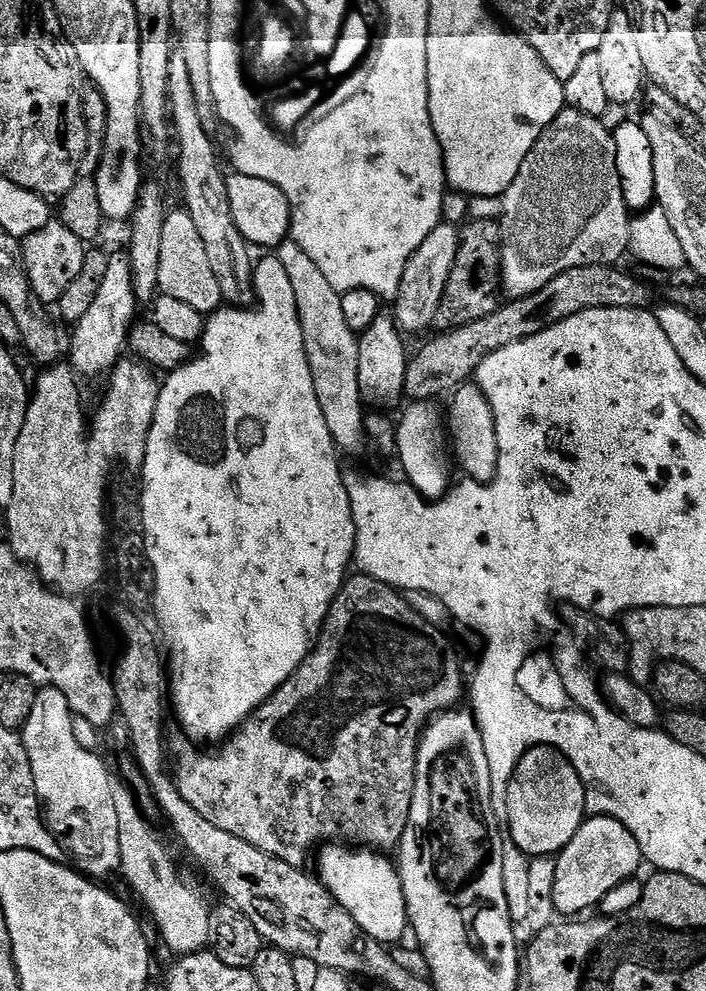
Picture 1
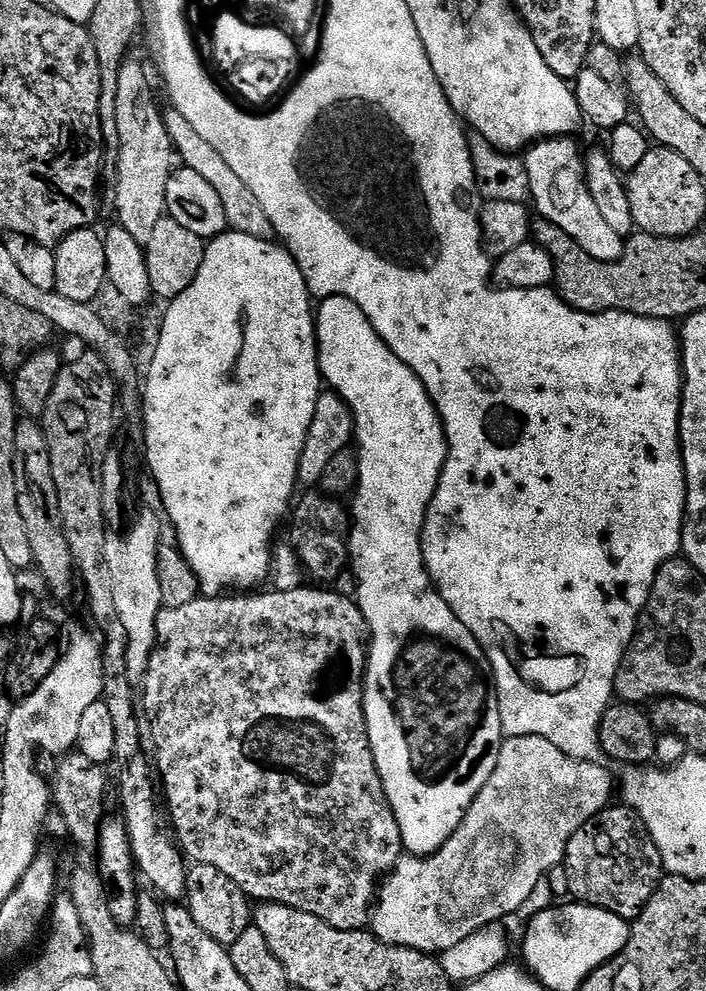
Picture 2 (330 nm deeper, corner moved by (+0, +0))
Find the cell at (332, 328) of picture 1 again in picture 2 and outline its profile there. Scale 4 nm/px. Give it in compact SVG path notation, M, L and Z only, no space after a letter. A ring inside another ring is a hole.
M169 107L163 113L163 118L172 144L176 148L179 163L194 170L194 174L202 174L202 178L210 182L214 194L218 194L218 202L222 202L222 210L226 210L229 229L271 241L274 233L270 226L270 218L266 218L266 210L262 210L258 198L254 198L250 191L250 186L246 186L246 182L242 182L242 178L238 178L238 174L234 174L234 170L226 166L226 158L222 158L222 154L218 154L218 150L214 150L214 146L210 146L210 142L206 142L206 138L202 138L202 134L198 134L198 130L194 130L194 126L190 126L190 122L186 122L186 118L182 118L182 114L178 114L176 108Z

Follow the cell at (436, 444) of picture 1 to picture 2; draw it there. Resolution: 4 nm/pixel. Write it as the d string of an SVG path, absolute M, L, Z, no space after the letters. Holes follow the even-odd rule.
M326 296L319 301L315 309L316 317L316 349L320 359L320 375L323 383L331 391L337 392L344 399L344 405L352 411L352 422L354 425L354 448L359 455L357 462L358 478L354 489L356 501L350 504L350 531L348 534L348 558L350 561L350 576L356 579L356 592L354 599L356 605L362 610L362 614L368 623L368 670L364 674L364 717L368 727L368 747L374 754L374 762L378 774L382 778L382 786L386 790L386 798L394 810L394 818L398 822L398 830L402 830L402 842L404 851L410 856L432 856L439 848L448 841L458 830L458 826L466 818L474 798L490 782L490 774L494 774L494 766L498 766L498 754L502 750L505 742L505 734L502 730L502 714L498 706L498 698L494 687L494 677L492 667L482 650L480 643L458 622L458 614L446 606L446 602L436 591L435 584L428 576L428 568L424 565L424 545L422 537L424 535L424 519L428 513L430 502L436 493L436 487L440 481L440 475L444 469L445 462L448 461L448 439L444 433L444 423L440 420L440 415L436 413L434 402L422 386L418 374L382 342L382 338L370 326L366 314L358 310L350 298L341 296Z

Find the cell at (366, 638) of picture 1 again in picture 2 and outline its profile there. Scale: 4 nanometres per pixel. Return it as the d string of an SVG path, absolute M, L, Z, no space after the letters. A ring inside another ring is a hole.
M301 586L294 590L271 590L272 592L260 592L255 594L224 594L219 598L197 598L190 602L190 606L178 606L177 608L164 608L161 611L156 623L156 648L152 651L152 657L148 663L148 669L144 671L142 681L142 712L146 717L146 724L152 727L150 732L150 744L156 747L156 760L154 756L154 768L158 773L159 783L162 785L162 796L166 801L166 812L172 815L170 828L174 833L174 839L181 852L192 864L205 864L222 870L226 878L238 882L238 886L253 901L271 902L273 904L285 904L294 910L302 910L306 914L314 914L314 918L322 918L334 930L346 930L347 932L358 932L369 927L374 911L374 905L378 899L378 889L385 876L396 867L400 857L405 855L404 843L402 842L402 830L398 830L398 822L394 818L394 810L386 798L386 790L382 786L382 778L376 769L374 754L368 747L368 727L364 717L364 674L368 670L368 623L362 614L362 610L356 605L351 595L339 596L336 592L327 592L327 587L312 586L308 588Z

